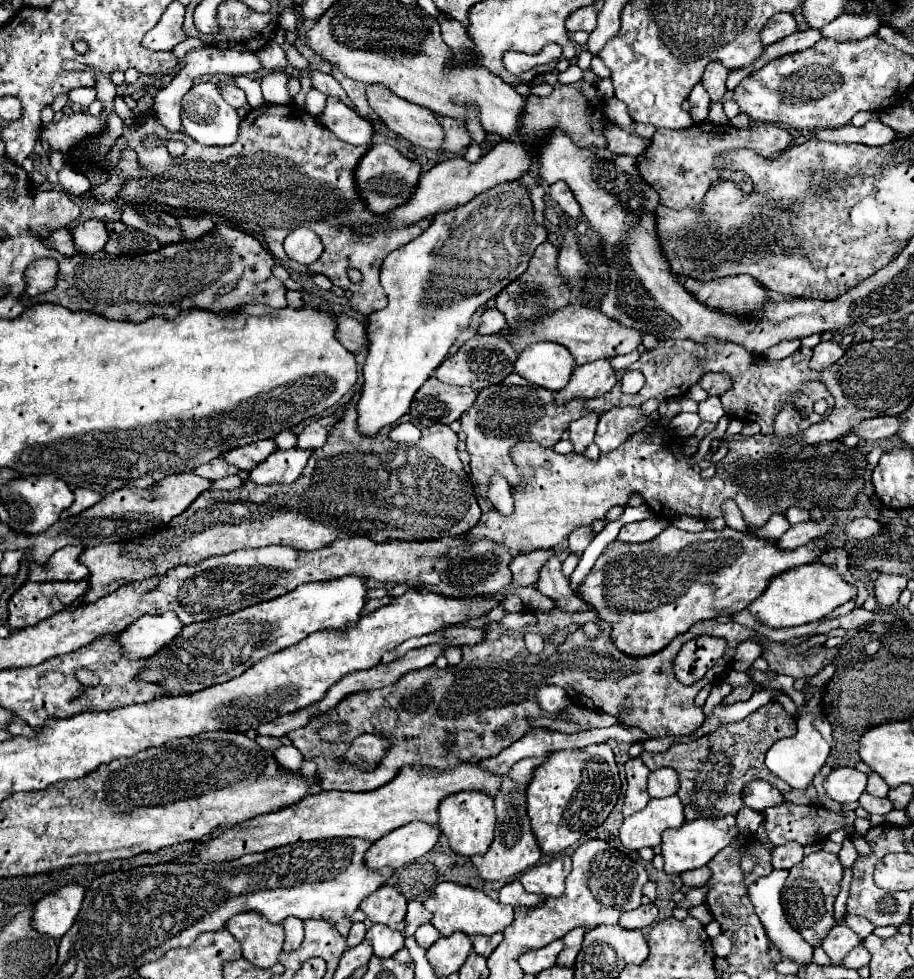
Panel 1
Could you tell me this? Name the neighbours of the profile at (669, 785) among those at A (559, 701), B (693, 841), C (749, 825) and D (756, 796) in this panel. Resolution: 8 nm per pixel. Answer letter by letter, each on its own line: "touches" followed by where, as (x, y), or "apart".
A: apart
B: apart
C: apart
D: apart

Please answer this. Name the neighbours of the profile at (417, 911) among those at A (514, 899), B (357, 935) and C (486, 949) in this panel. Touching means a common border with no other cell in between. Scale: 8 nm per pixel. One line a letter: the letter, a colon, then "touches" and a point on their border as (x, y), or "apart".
A: apart
B: apart
C: apart

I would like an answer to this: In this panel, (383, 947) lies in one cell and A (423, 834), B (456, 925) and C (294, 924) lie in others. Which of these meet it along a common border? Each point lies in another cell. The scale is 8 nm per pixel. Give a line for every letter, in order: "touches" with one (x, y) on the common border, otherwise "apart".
A: apart
B: apart
C: apart

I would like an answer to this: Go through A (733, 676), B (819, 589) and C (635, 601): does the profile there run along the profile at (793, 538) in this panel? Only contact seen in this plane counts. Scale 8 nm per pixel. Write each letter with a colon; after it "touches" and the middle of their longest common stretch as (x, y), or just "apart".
A: apart
B: apart
C: touches (799, 546)

